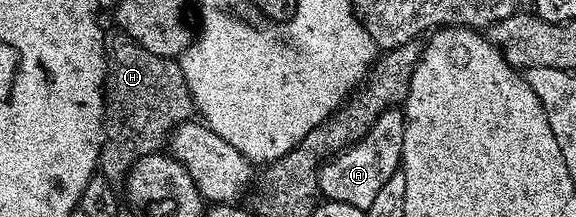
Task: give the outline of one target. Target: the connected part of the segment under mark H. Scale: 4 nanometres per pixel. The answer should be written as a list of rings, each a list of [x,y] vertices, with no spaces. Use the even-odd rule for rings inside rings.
[[[119,29],[105,34],[104,37],[104,138],[100,140],[99,174],[105,175],[113,185],[123,184],[124,176],[139,159],[147,155],[155,155],[160,147],[169,142],[172,130],[180,123],[187,123],[193,118],[194,104],[192,94],[186,85],[186,77],[182,73],[176,59],[158,57],[158,53],[150,53],[150,49],[142,49],[134,37]]]

